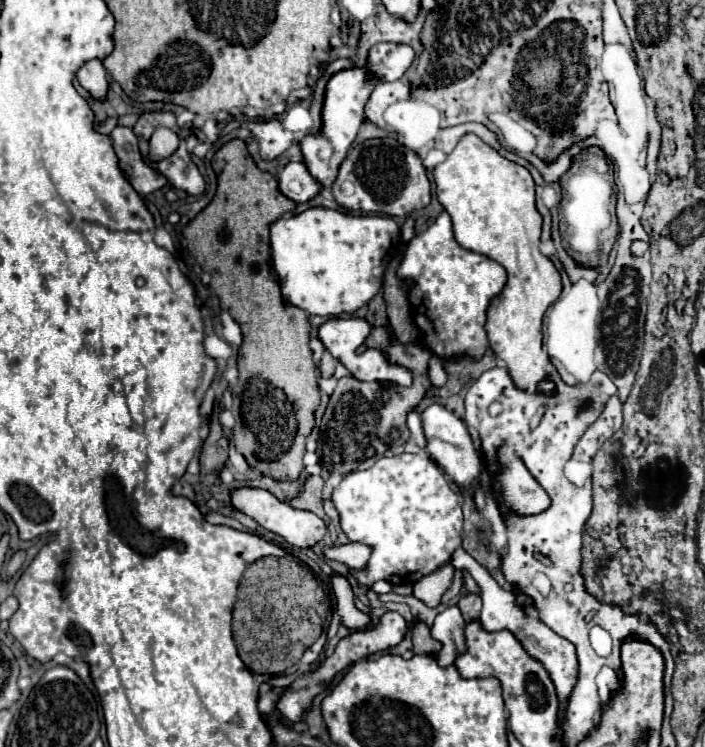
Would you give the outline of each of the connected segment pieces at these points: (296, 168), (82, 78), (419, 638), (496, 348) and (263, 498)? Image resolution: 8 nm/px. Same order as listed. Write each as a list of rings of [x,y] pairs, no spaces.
[[[289,162],[283,172],[277,176],[279,190],[283,196],[291,198],[293,202],[307,202],[319,194],[319,182],[307,172],[303,162]]]
[[[89,60],[87,64],[83,64],[77,72],[77,80],[89,94],[93,90],[107,90],[109,88],[107,70],[103,68],[101,60]]]
[[[415,622],[415,626],[411,630],[413,630],[413,652],[415,654],[435,656],[441,650],[441,642],[431,638],[431,632],[423,622]]]
[[[467,134],[457,142],[455,150],[447,154],[447,160],[433,168],[433,180],[435,180],[437,200],[453,220],[455,240],[471,252],[489,256],[491,260],[499,262],[507,270],[505,290],[501,296],[497,296],[491,302],[491,308],[487,312],[487,334],[489,334],[491,350],[497,354],[497,358],[505,362],[507,370],[511,372],[519,388],[535,388],[543,394],[553,394],[553,382],[547,380],[547,370],[539,360],[541,344],[543,344],[541,320],[545,310],[561,294],[561,276],[553,266],[553,262],[539,252],[541,214],[535,208],[535,184],[529,170],[503,158],[497,150],[487,146],[479,136]]]
[[[241,488],[241,490],[235,490],[233,496],[233,506],[235,510],[251,516],[253,520],[257,520],[265,530],[273,532],[273,534],[279,534],[281,538],[285,538],[291,546],[297,546],[297,548],[311,548],[313,544],[317,544],[325,532],[327,532],[327,526],[323,524],[321,518],[317,518],[315,514],[311,512],[303,512],[303,510],[295,510],[293,506],[289,504],[283,504],[279,502],[273,494],[269,494],[267,490],[261,490],[261,488]]]

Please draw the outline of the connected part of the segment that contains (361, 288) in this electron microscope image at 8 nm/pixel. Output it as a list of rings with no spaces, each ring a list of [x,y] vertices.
[[[309,208],[301,214],[287,214],[269,228],[271,260],[279,278],[283,302],[305,310],[311,316],[353,314],[363,308],[381,288],[383,272],[399,246],[399,226],[389,216],[353,216],[337,210]]]

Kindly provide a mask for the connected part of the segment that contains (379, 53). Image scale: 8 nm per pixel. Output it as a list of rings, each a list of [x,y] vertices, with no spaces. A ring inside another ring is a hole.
[[[381,42],[371,48],[369,70],[373,70],[383,80],[397,80],[411,66],[415,52],[405,44]]]

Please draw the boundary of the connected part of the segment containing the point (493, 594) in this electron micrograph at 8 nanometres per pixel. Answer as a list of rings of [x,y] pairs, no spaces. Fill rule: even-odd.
[[[459,548],[455,554],[453,554],[453,560],[451,564],[457,568],[457,570],[465,570],[473,576],[473,580],[481,586],[481,598],[483,598],[483,608],[481,608],[481,616],[479,616],[479,622],[481,622],[481,628],[487,630],[487,632],[495,632],[495,630],[509,630],[509,632],[515,632],[515,636],[519,636],[519,642],[523,644],[523,648],[527,648],[527,654],[535,660],[539,660],[543,664],[543,668],[547,668],[555,688],[557,688],[557,694],[559,694],[559,702],[561,702],[561,710],[565,712],[567,708],[567,698],[575,686],[575,680],[577,680],[577,654],[575,654],[575,646],[571,642],[567,642],[565,638],[557,636],[555,632],[551,632],[551,628],[547,628],[539,618],[533,618],[533,616],[527,616],[527,612],[523,612],[523,608],[519,608],[519,604],[515,604],[515,596],[511,590],[507,588],[501,588],[493,576],[481,568],[463,548]]]

